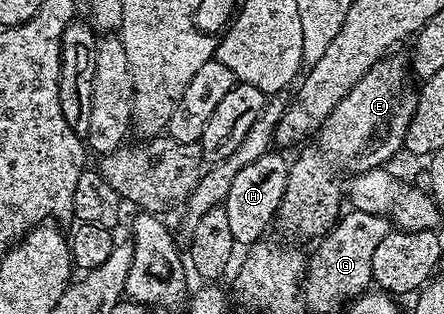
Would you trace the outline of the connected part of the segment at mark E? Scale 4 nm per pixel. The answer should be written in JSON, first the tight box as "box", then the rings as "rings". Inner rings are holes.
{"box":[278,56,418,240],"rings":[[[391,56],[379,60],[371,70],[362,74],[362,78],[348,91],[346,98],[342,98],[342,102],[338,102],[338,106],[334,106],[334,110],[330,110],[328,117],[320,124],[314,136],[316,145],[313,148],[302,149],[300,157],[289,163],[286,190],[282,194],[282,203],[278,213],[278,224],[281,224],[286,231],[297,232],[304,240],[310,239],[311,236],[323,237],[340,219],[342,215],[340,200],[342,204],[346,196],[342,184],[336,181],[336,172],[355,174],[385,167],[389,163],[387,160],[396,151],[404,148],[406,130],[410,126],[416,109],[418,92],[414,84],[412,88],[411,82],[408,81],[410,68],[405,57],[403,60],[400,56]]]}

